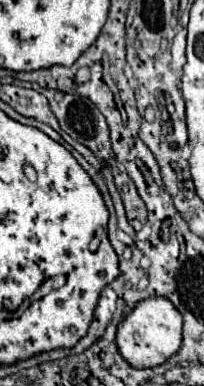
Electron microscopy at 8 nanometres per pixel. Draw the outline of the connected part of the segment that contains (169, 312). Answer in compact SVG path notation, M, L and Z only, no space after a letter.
M164 297L145 299L137 303L126 319L118 325L116 343L121 356L135 369L156 367L168 361L182 345L183 317Z

